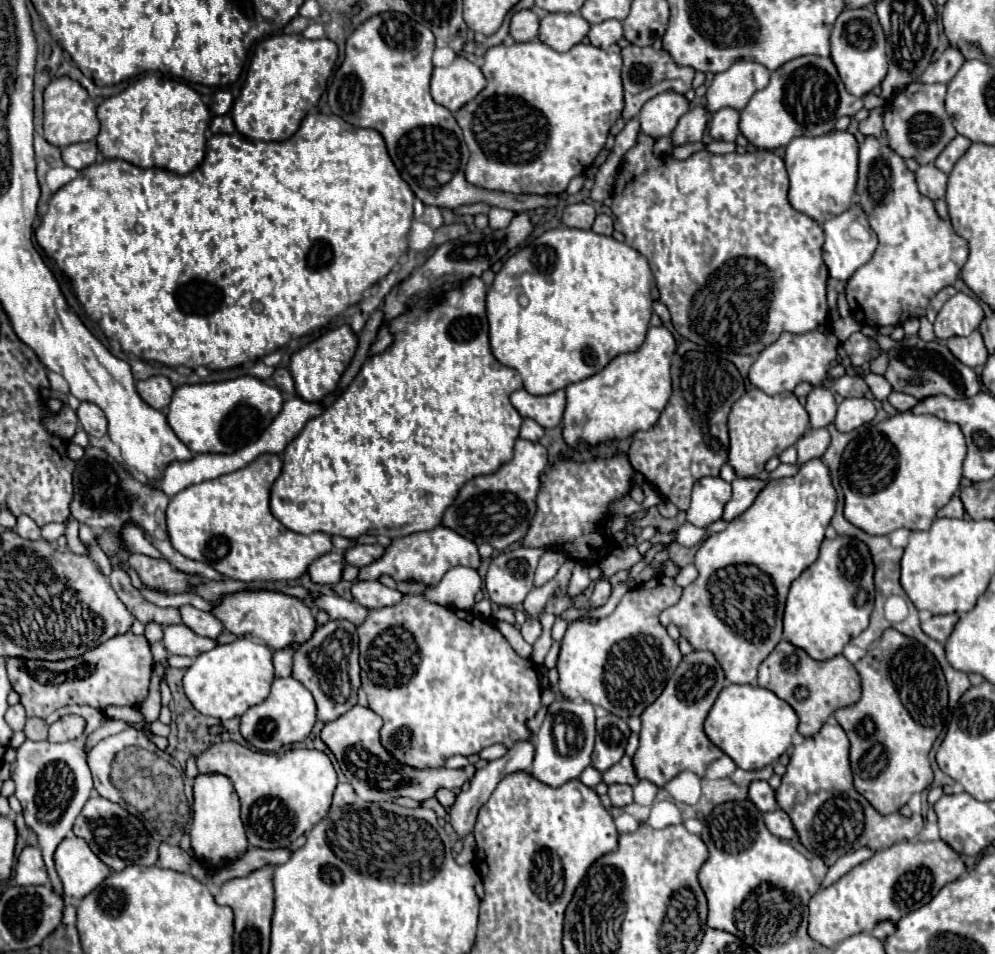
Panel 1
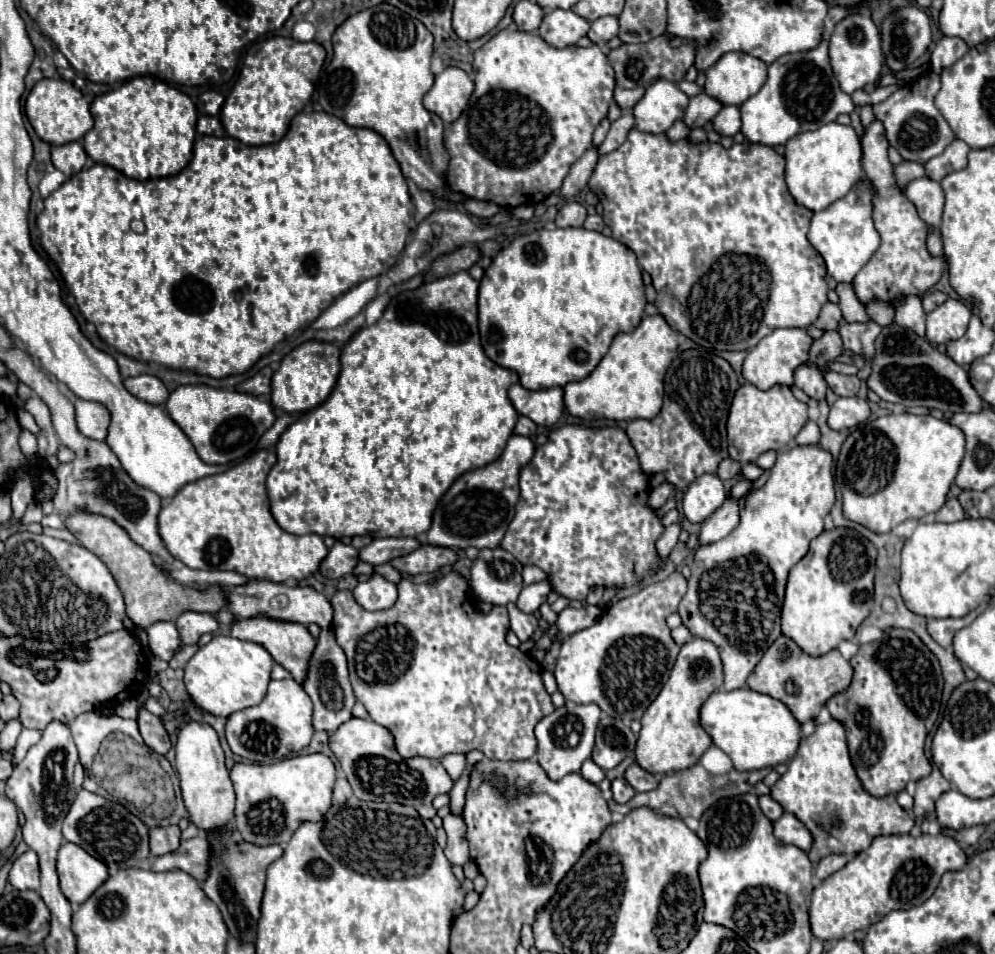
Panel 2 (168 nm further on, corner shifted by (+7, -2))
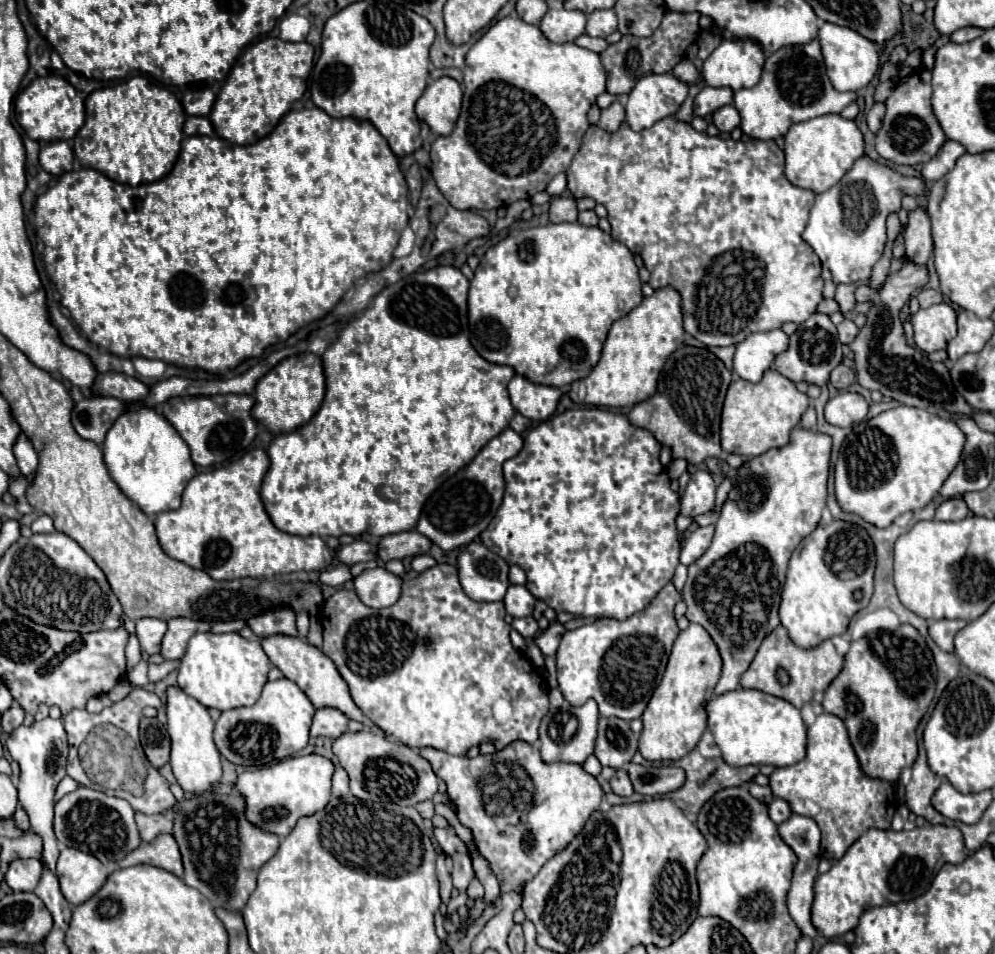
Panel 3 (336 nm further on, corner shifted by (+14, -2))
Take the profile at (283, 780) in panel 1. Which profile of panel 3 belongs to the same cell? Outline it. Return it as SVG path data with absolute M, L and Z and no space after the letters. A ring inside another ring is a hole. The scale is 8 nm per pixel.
M320 754L284 758L270 768L244 772L238 776L236 788L246 798L246 818L266 832L280 838L288 836L298 818L320 812L330 800L330 782L334 774L332 760Z

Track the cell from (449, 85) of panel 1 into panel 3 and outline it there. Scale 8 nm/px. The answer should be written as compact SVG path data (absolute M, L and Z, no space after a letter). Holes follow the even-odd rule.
M438 78L430 82L416 102L416 114L430 126L434 136L448 136L458 120L462 104L462 88L452 78Z

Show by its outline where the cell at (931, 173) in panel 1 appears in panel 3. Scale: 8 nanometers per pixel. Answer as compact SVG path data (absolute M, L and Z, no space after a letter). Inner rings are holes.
M922 208L912 212L908 218L908 228L904 232L904 248L908 262L914 264L926 264L934 250L930 218Z

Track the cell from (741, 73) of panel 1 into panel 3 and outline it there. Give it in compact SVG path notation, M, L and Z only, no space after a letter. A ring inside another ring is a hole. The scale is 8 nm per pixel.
M722 40L706 58L702 78L710 86L728 86L732 90L758 84L764 64L762 46L754 40Z

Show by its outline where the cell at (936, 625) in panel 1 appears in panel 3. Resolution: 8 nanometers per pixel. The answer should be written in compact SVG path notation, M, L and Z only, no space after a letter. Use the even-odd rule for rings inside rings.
M938 620L930 624L930 636L940 646L940 650L954 652L954 636L966 624L966 620Z

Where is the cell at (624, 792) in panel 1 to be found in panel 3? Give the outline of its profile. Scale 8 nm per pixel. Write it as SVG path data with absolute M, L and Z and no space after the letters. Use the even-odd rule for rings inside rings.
M618 770L616 776L610 780L610 786L612 786L612 792L618 796L630 796L634 792L630 776L626 770Z

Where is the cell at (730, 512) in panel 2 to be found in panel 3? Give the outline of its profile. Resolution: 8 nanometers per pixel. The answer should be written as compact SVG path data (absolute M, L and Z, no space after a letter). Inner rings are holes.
M714 526L694 530L694 532L686 538L686 544L684 544L682 554L680 554L680 562L682 562L684 566L690 566L694 560L698 560L698 558L706 552L706 548L710 546L712 536L714 536Z

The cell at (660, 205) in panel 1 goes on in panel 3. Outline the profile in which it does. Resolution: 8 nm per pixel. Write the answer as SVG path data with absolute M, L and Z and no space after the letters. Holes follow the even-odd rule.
M668 116L666 120L660 120L652 128L646 128L642 132L634 132L626 122L620 124L616 132L606 132L600 126L590 126L586 130L586 136L582 140L582 148L574 156L570 168L566 170L568 178L568 190L576 200L580 198L592 198L598 204L604 204L608 210L608 220L612 224L612 236L626 244L630 252L640 254L646 268L650 270L650 286L654 290L672 286L682 294L682 312L684 312L684 330L692 334L696 340L704 342L706 346L730 346L742 342L746 336L754 332L766 332L780 328L784 322L804 322L816 306L822 302L822 288L824 280L820 276L820 260L816 252L802 240L802 232L810 214L810 208L814 204L814 192L798 188L788 182L784 174L784 152L778 148L774 140L724 140L708 136L706 132L694 130L688 122L680 122L674 116Z

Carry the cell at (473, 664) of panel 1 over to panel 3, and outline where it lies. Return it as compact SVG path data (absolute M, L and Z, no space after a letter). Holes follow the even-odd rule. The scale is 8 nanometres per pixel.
M436 564L436 566L428 568L428 570L424 570L422 574L418 574L416 578L406 580L404 586L402 586L402 594L400 594L398 602L394 606L382 608L382 610L372 610L370 606L366 606L352 588L340 588L334 596L330 596L326 600L326 604L322 606L322 612L320 612L318 618L320 618L320 624L324 628L322 652L336 664L336 670L340 672L340 676L350 686L350 694L352 694L354 704L364 712L364 716L368 716L378 728L382 728L386 732L386 736L392 736L392 738L404 742L410 748L430 746L430 748L436 748L436 750L442 750L442 752L448 752L448 754L454 754L454 756L466 754L472 746L478 746L484 740L494 740L498 750L504 748L506 744L514 742L514 740L526 740L530 744L534 744L538 740L540 720L542 720L542 716L546 716L546 712L550 708L548 686L546 686L542 674L530 664L530 660L522 652L512 648L512 642L510 642L510 630L512 628L504 620L506 618L504 604L502 602L490 602L488 604L488 602L474 602L474 600L470 600L464 594L460 582L458 582L458 572L456 572L454 566L450 566L450 564ZM498 700L506 700L512 706L512 716L506 722L498 722L494 718L494 704Z

